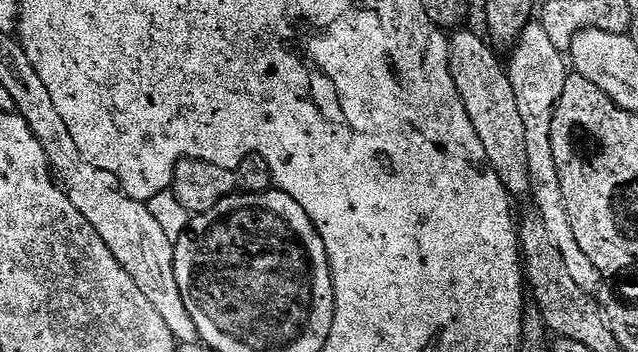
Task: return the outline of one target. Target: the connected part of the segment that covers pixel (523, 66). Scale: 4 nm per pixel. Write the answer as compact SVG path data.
M539 21L526 24L511 51L512 60L507 60L506 70L510 85L514 89L514 101L518 101L518 113L522 113L526 144L531 144L531 147L541 153L551 152L552 118L570 74L566 66L565 52L554 49L554 41L546 37L546 29Z

